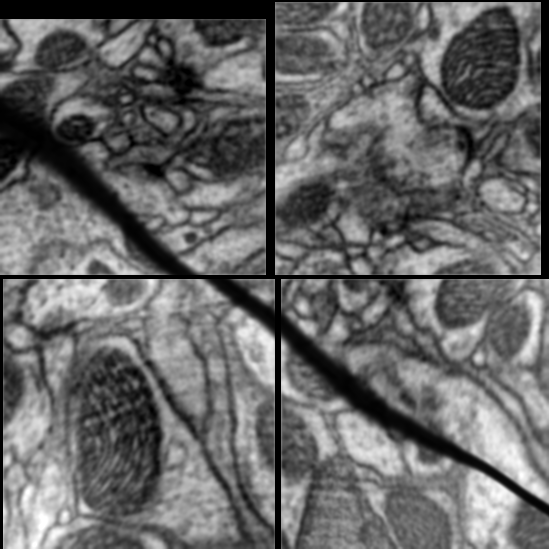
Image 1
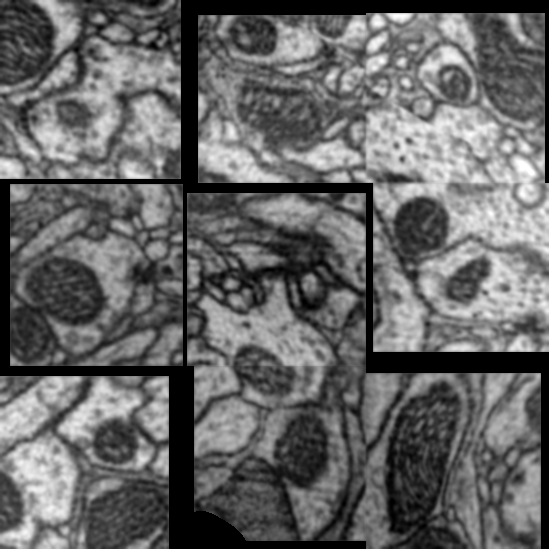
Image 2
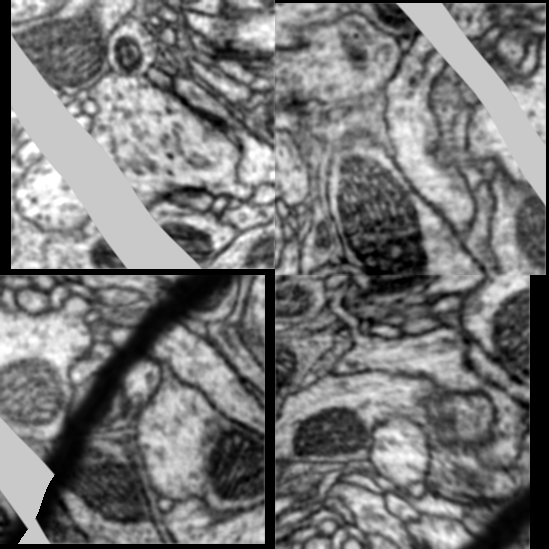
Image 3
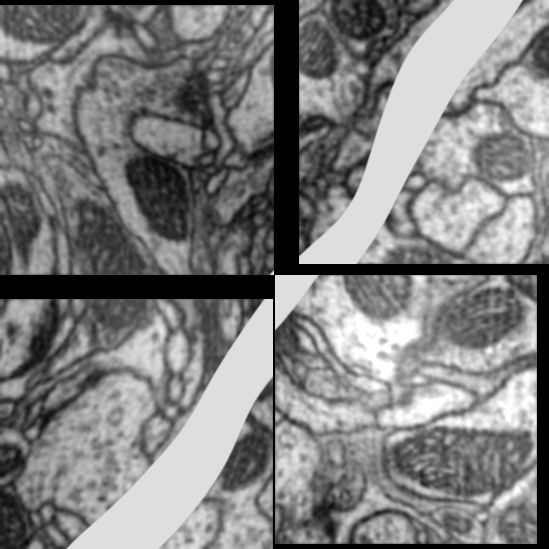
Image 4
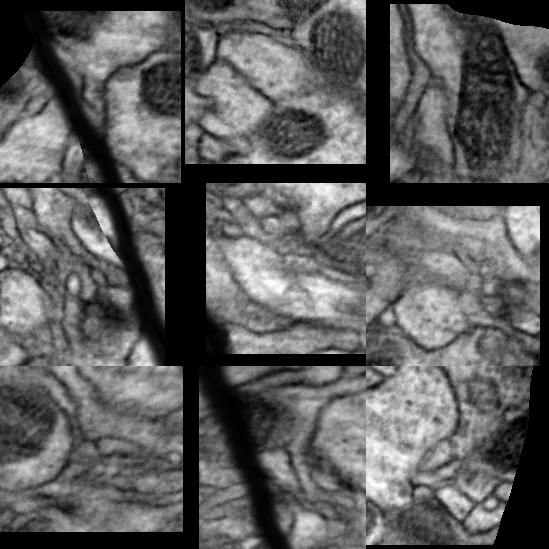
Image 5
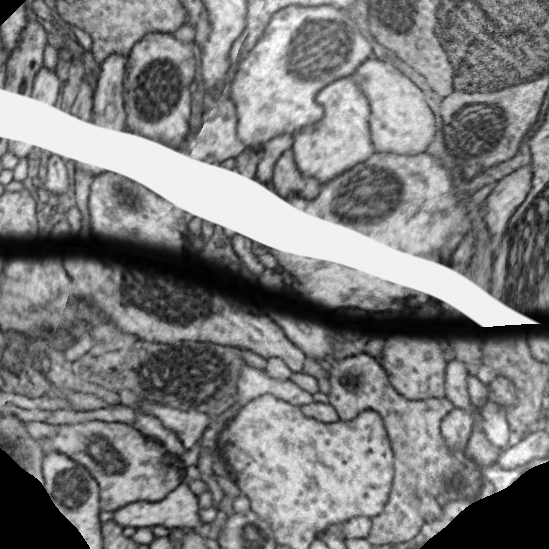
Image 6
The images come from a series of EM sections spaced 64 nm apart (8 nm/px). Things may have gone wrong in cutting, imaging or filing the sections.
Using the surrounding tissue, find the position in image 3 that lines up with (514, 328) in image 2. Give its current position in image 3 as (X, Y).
(310, 110)

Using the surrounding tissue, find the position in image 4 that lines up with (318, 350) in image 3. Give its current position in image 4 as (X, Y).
(67, 167)

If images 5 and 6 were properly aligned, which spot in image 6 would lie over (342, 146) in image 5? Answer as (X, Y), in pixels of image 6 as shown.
(399, 229)

